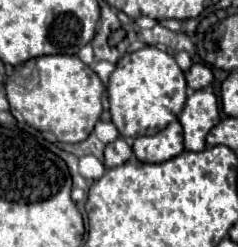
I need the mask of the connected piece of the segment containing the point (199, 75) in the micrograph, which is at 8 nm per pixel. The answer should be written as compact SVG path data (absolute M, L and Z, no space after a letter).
M194 63L188 71L186 71L186 83L188 83L188 87L190 89L204 89L204 87L208 87L210 83L212 83L212 71L210 71L210 67L208 65L204 65L204 63Z

